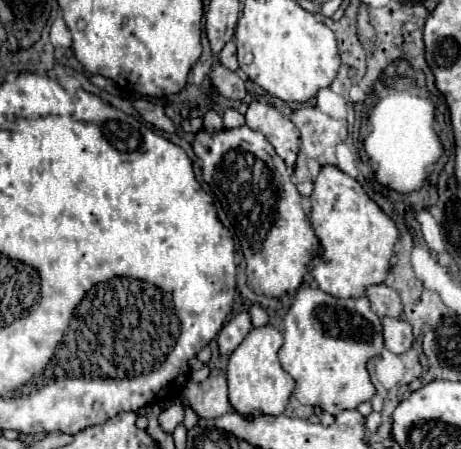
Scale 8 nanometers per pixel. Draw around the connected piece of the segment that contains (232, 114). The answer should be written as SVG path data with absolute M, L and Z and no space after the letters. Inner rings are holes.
M226 109L222 115L222 121L224 121L226 129L240 127L240 125L244 125L244 115L240 115L236 109Z

